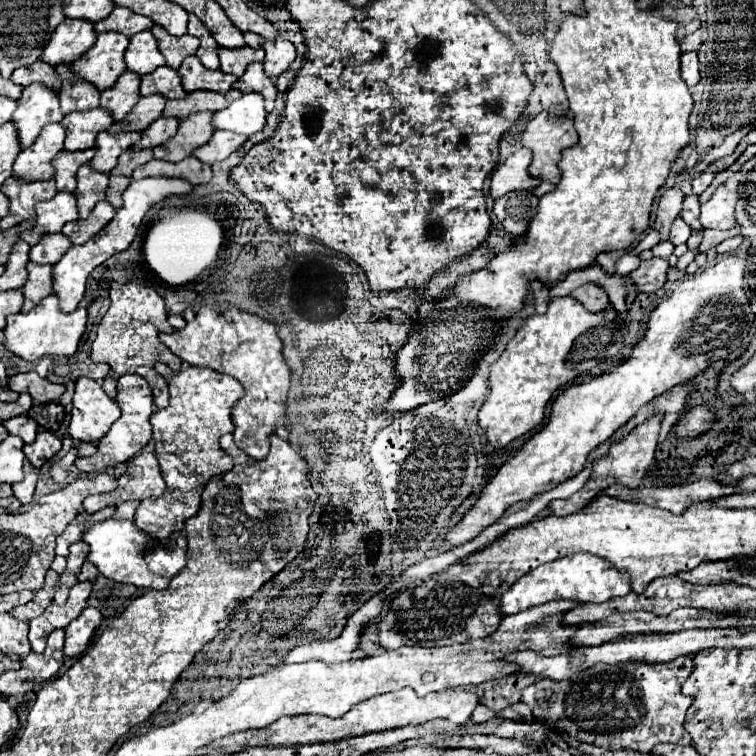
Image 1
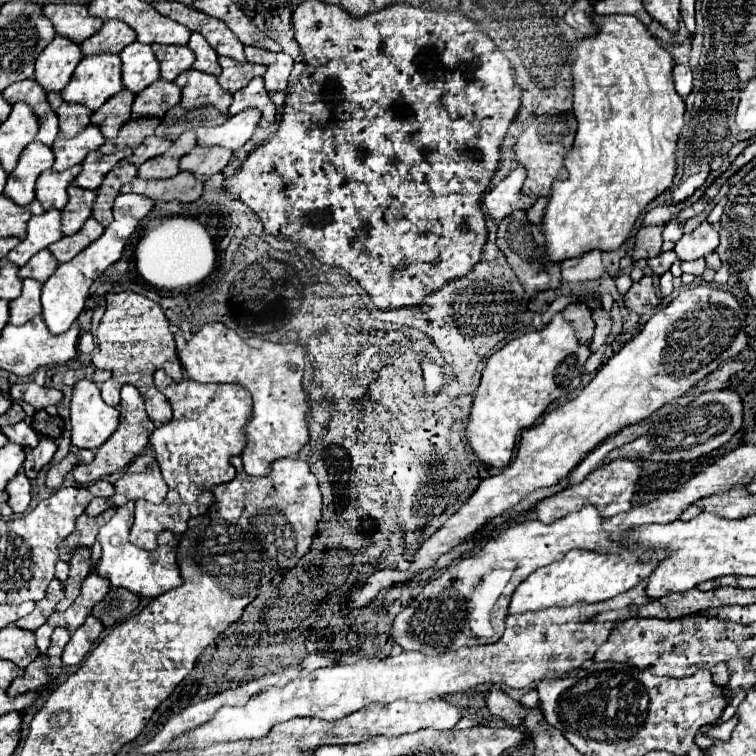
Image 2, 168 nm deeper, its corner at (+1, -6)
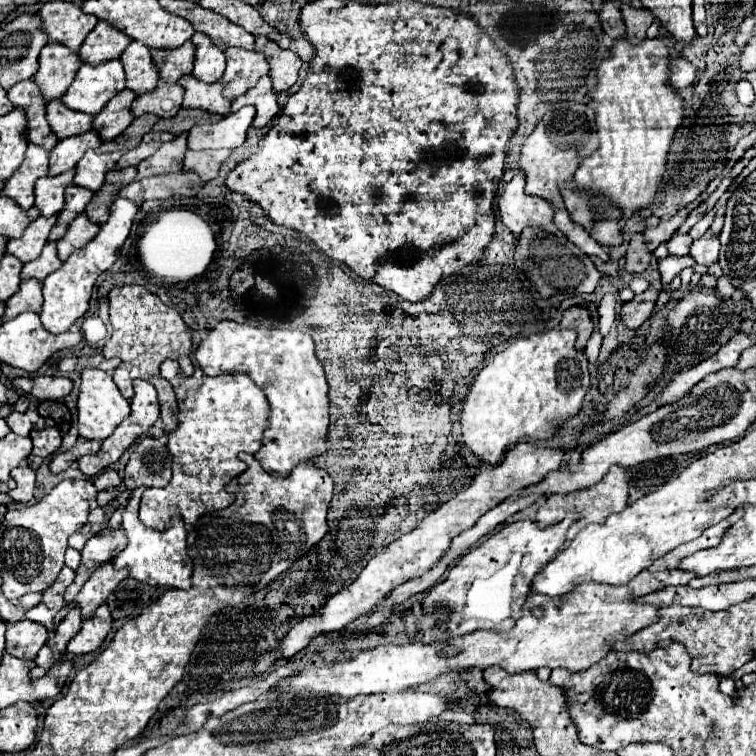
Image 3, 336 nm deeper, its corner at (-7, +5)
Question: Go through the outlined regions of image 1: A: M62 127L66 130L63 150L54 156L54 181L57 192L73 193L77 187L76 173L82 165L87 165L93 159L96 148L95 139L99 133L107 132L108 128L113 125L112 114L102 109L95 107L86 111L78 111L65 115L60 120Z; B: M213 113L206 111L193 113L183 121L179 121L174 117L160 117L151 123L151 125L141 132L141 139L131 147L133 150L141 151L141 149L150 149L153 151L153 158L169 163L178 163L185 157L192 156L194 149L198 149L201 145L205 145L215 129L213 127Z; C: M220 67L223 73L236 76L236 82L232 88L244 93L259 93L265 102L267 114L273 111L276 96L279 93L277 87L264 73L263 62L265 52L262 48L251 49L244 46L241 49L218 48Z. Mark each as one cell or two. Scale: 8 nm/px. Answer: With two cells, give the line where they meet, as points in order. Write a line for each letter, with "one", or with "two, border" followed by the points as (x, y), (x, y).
A: two, border (94, 147), (91, 146), (83, 150), (63, 150)
B: two, border (179, 121), (175, 133), (170, 138), (150, 149)
C: two, border (262, 62), (252, 62), (237, 78)

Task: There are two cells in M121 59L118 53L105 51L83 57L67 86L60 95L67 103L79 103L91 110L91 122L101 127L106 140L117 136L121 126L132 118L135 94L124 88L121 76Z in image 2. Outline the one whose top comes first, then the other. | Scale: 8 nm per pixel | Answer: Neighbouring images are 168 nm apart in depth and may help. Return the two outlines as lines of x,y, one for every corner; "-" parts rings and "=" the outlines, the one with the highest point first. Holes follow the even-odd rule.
105,51
83,57
67,86
61,90
60,95
67,103
79,103
87,106
91,112
97,111
107,99
124,89
121,76
121,59
118,53
=
127,88
122,89
107,99
100,109
92,112
90,123
101,127
101,133
106,140
113,139
117,136
121,126
132,118
134,99
135,94
132,91

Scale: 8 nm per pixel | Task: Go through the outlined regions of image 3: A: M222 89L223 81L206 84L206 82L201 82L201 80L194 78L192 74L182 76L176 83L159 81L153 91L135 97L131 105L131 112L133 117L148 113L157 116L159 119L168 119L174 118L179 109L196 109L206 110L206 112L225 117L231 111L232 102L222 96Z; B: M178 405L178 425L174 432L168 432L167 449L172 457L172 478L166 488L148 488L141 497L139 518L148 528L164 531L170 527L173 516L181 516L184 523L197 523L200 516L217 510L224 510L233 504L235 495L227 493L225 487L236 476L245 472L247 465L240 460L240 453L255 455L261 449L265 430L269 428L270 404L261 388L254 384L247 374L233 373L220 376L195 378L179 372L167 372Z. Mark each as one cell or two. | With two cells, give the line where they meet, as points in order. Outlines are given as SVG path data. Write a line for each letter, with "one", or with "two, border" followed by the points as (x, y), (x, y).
A: two, border (175, 83), (183, 90), (182, 108)
B: one

